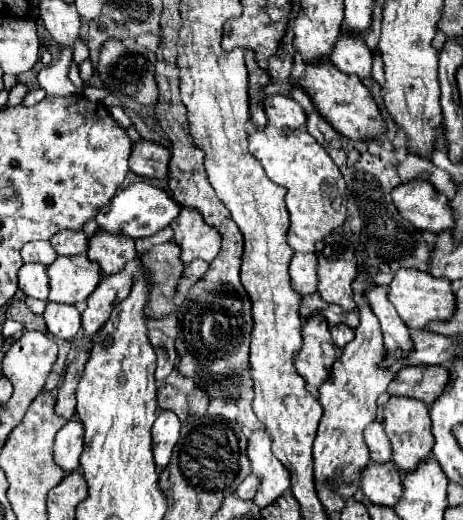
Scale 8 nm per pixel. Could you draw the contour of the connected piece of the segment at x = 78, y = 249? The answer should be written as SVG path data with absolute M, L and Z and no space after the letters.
M59 231L59 235L51 239L51 245L55 247L57 255L65 255L65 257L83 255L89 249L89 241L83 231Z

